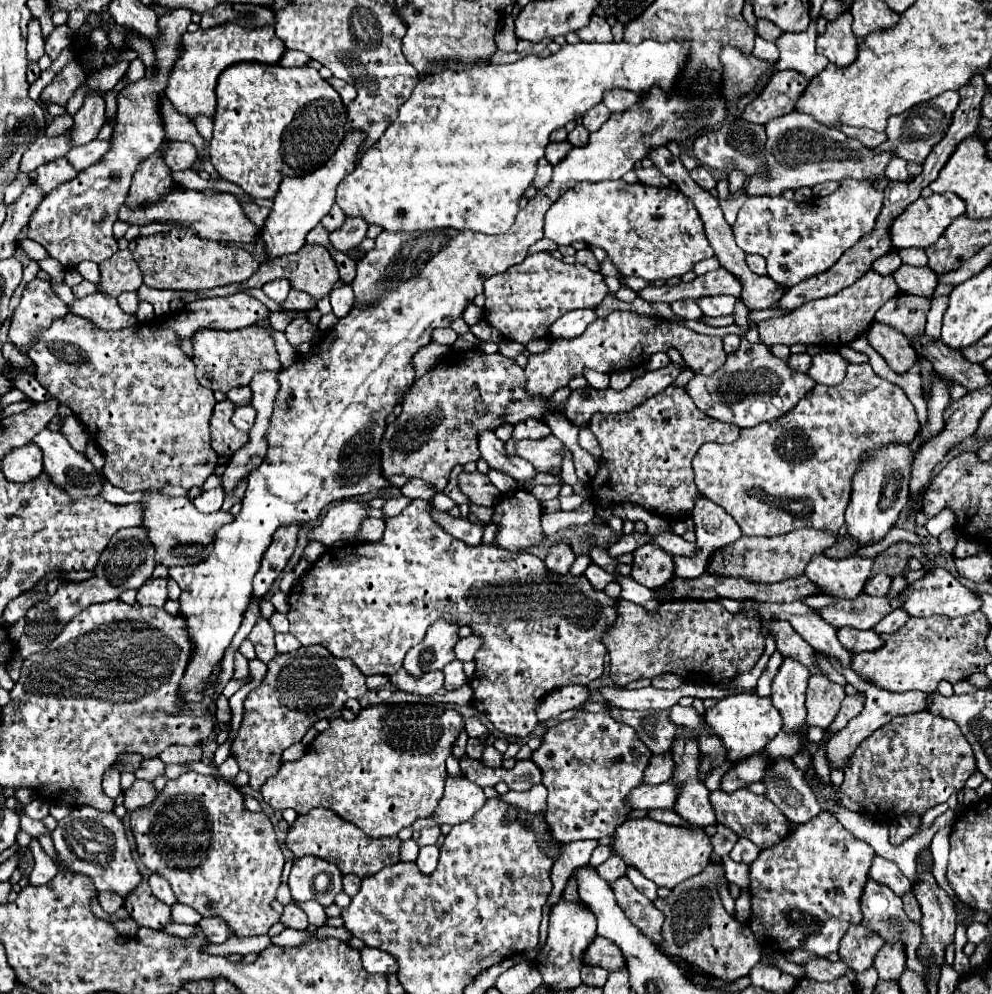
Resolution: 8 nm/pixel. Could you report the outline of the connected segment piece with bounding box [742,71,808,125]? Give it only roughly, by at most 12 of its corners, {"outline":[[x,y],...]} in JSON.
{"outline":[[774,73],[742,119],[756,125],[794,111],[808,81]]}

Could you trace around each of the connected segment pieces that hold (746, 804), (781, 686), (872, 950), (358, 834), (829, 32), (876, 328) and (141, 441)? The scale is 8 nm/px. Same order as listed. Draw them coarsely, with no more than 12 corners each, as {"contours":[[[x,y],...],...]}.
{"contours":[[[748,789],[710,793],[718,823],[760,849],[790,833],[786,815]],[[786,657],[772,681],[772,703],[786,729],[806,721],[812,673]],[[864,925],[846,931],[840,959],[856,973],[874,965],[882,937]],[[330,809],[288,831],[294,857],[368,877],[398,863],[398,837],[372,839]],[[846,13],[816,39],[818,53],[840,67],[852,65],[858,41]],[[874,321],[864,337],[896,373],[908,371],[918,355],[908,337]],[[248,293],[38,333],[36,379],[128,493],[214,473],[214,393],[180,349],[270,311]]]}

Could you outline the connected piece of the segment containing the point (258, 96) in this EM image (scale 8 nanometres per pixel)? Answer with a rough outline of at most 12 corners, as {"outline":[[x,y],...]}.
{"outline":[[230,65],[210,159],[272,199],[324,165],[346,107],[312,67]]}

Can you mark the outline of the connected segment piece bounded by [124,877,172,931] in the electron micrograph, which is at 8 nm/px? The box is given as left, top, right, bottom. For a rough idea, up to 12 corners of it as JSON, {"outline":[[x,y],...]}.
{"outline":[[146,877],[124,907],[142,927],[160,931],[170,907],[150,893]]}

